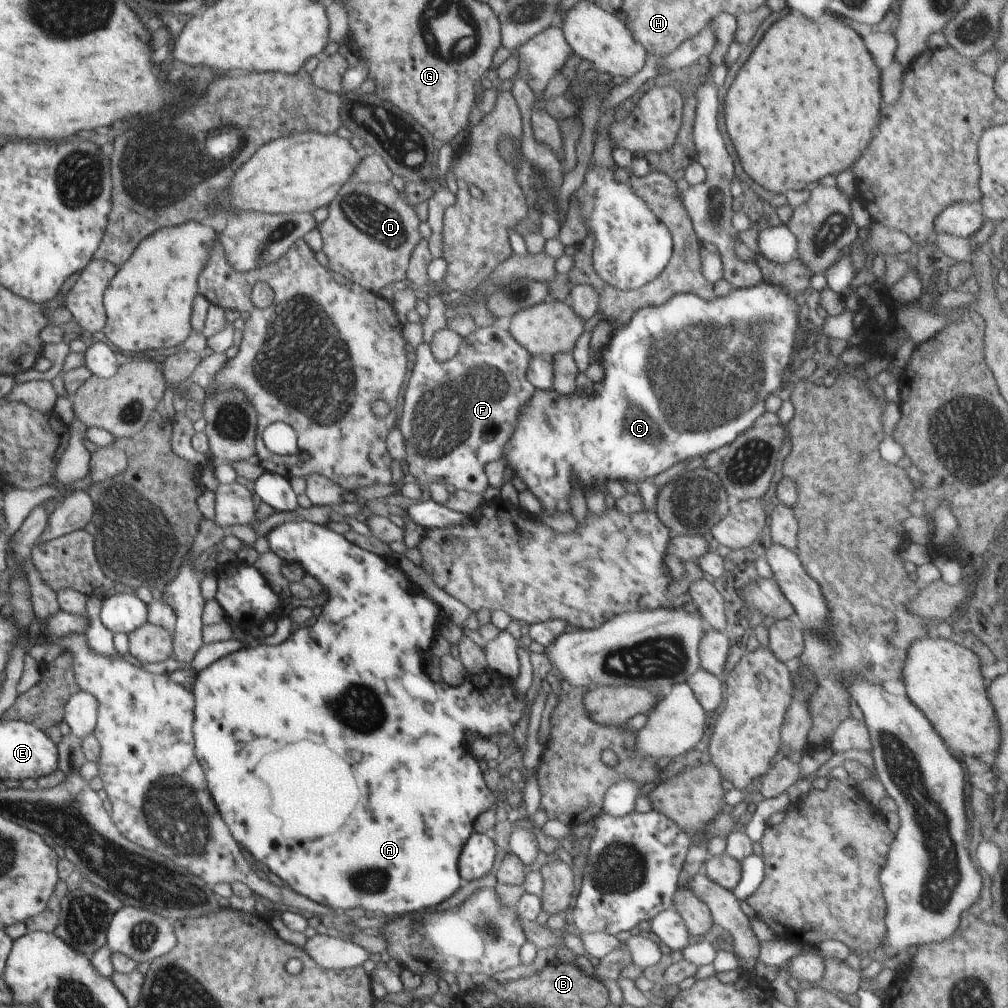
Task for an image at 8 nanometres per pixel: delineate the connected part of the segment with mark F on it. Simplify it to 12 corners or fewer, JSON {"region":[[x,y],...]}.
{"region":[[494,324],[450,360],[417,346],[409,478],[482,494],[535,393]]}

